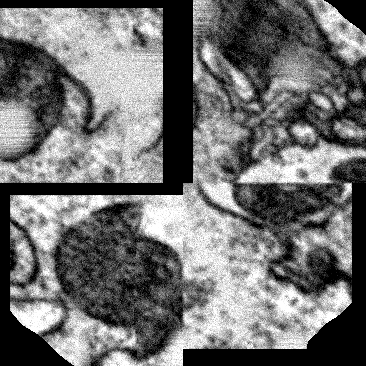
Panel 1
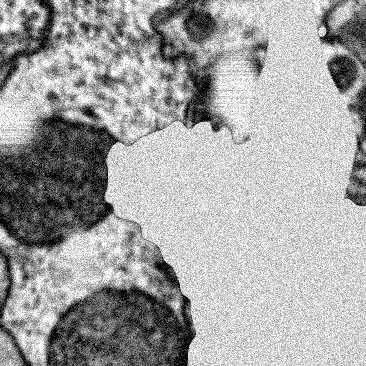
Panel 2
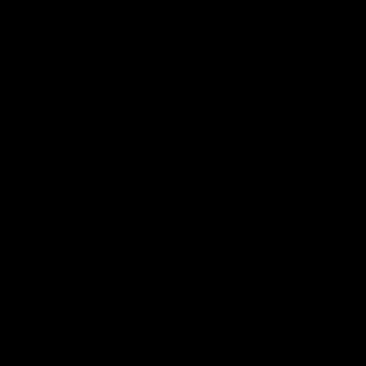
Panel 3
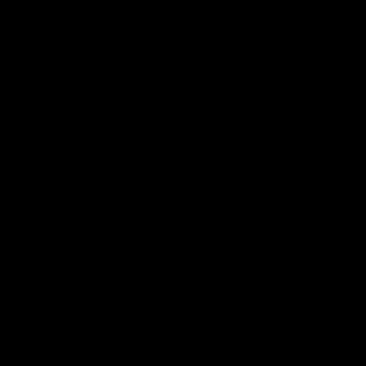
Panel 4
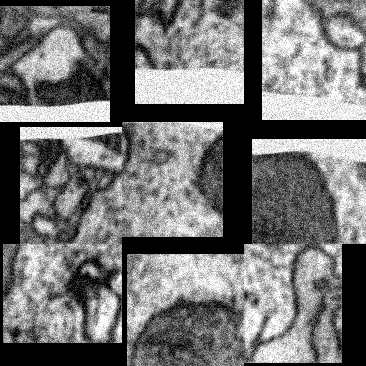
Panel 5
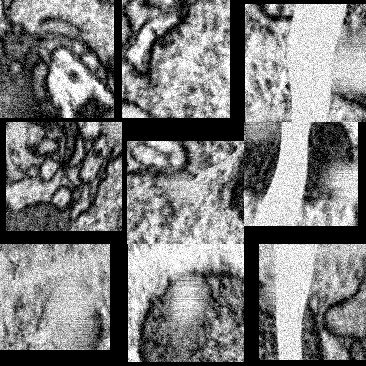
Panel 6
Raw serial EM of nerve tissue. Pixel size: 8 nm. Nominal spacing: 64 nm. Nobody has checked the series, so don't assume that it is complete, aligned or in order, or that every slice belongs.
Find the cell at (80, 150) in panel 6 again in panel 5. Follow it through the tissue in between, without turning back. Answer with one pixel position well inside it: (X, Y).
(57, 175)

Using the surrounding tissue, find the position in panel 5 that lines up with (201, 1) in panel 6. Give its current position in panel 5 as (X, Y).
(268, 20)

